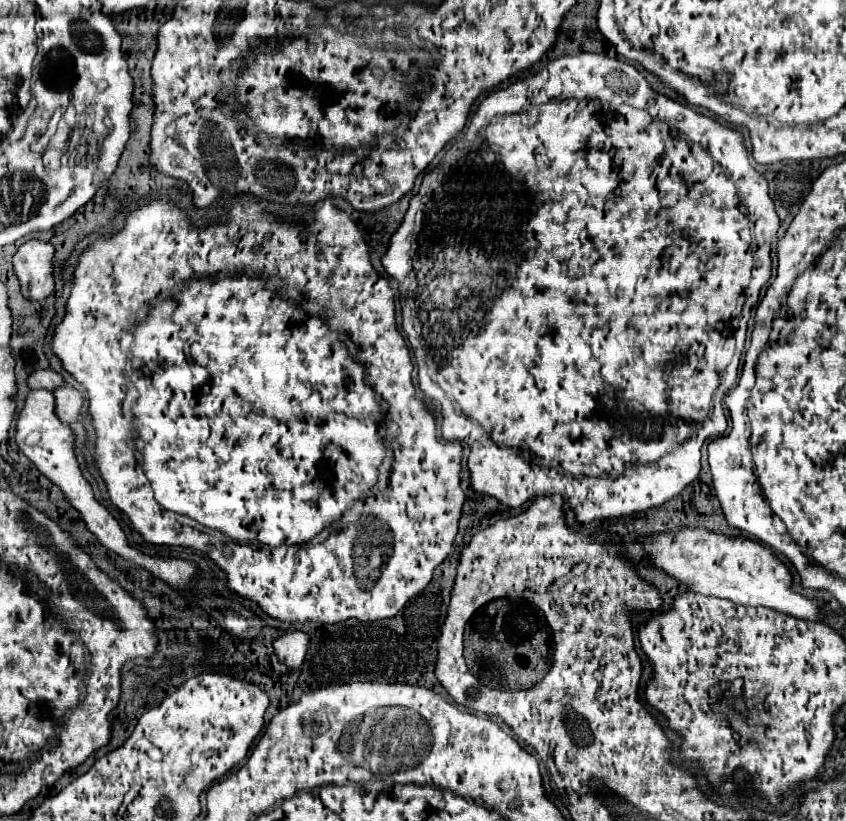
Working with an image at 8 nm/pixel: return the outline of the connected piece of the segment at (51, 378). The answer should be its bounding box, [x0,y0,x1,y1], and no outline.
[26,369,64,391]

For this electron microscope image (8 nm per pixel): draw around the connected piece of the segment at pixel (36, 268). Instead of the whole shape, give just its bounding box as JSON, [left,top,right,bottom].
[14,239,54,301]

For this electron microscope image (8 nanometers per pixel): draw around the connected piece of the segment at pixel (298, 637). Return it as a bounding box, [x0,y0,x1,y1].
[272,631,308,669]

